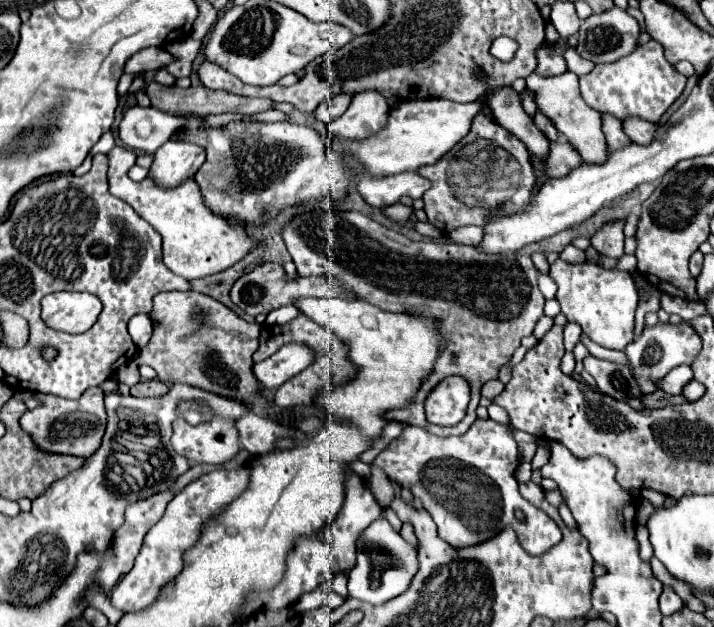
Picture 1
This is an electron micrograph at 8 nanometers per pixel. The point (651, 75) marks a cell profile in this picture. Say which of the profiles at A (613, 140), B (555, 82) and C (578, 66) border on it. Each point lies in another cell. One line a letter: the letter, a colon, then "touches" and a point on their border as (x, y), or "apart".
A: touches (612, 114)
B: touches (583, 98)
C: touches (587, 73)

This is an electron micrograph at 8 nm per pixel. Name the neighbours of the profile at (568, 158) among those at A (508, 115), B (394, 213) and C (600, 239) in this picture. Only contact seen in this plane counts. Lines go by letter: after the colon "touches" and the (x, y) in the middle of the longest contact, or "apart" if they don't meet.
A: touches (547, 152)
B: apart
C: apart

